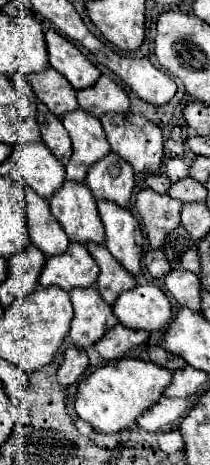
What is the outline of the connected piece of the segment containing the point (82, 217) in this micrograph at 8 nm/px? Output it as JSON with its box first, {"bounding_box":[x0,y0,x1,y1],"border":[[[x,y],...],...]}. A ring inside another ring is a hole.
{"bounding_box":[50,179,104,243],"border":[[[66,179],[58,195],[52,197],[50,211],[70,241],[104,243],[104,225],[96,209],[96,199],[92,199],[92,191],[84,183],[68,183]]]}

